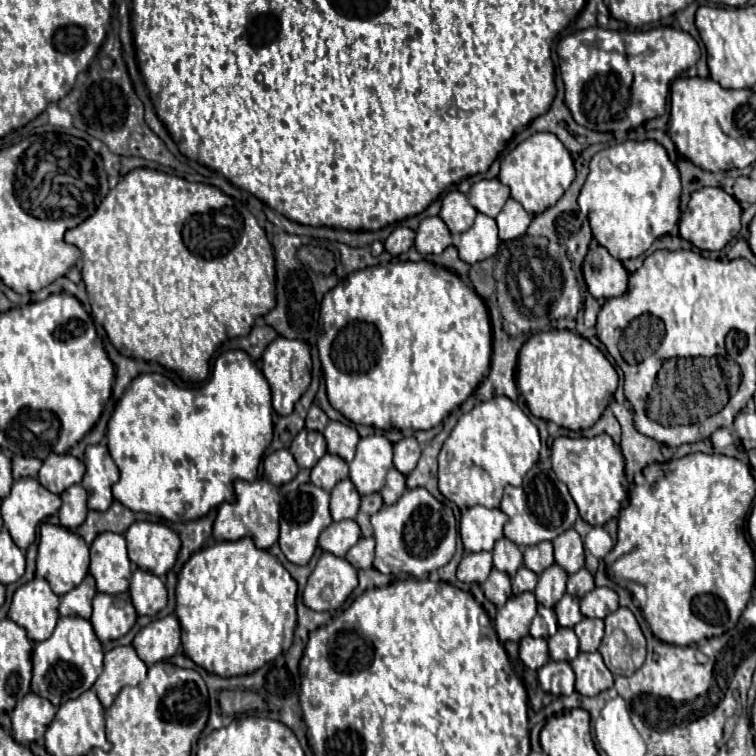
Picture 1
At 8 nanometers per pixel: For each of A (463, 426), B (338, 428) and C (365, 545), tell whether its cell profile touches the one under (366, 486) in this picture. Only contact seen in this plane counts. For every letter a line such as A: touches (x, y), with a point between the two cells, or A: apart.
A: apart
B: touches (355, 451)
C: apart

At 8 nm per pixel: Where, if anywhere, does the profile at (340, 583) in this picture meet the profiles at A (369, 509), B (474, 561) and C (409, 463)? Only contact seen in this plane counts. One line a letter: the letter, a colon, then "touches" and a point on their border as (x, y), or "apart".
A: apart
B: apart
C: apart

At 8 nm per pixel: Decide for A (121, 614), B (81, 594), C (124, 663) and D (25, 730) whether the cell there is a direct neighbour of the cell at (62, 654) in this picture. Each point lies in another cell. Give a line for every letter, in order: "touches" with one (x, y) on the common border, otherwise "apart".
A: touches (94, 632)
B: touches (74, 616)
C: touches (100, 672)
D: touches (44, 698)

